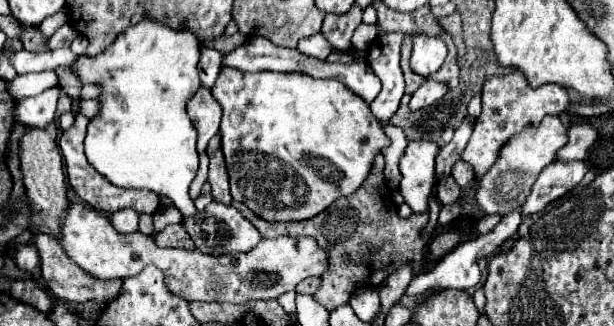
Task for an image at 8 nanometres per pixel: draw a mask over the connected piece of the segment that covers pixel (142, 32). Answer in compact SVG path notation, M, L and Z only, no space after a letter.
M142 21L122 33L106 53L100 53L92 59L80 57L72 67L80 75L82 83L96 83L102 87L100 95L100 113L88 125L86 135L86 157L88 163L110 183L118 187L148 189L158 195L170 197L182 215L190 217L196 213L196 207L188 195L188 187L198 171L198 153L196 153L196 129L186 113L186 103L200 87L198 77L198 59L200 45L196 35L190 31L174 31L166 25L154 21Z

